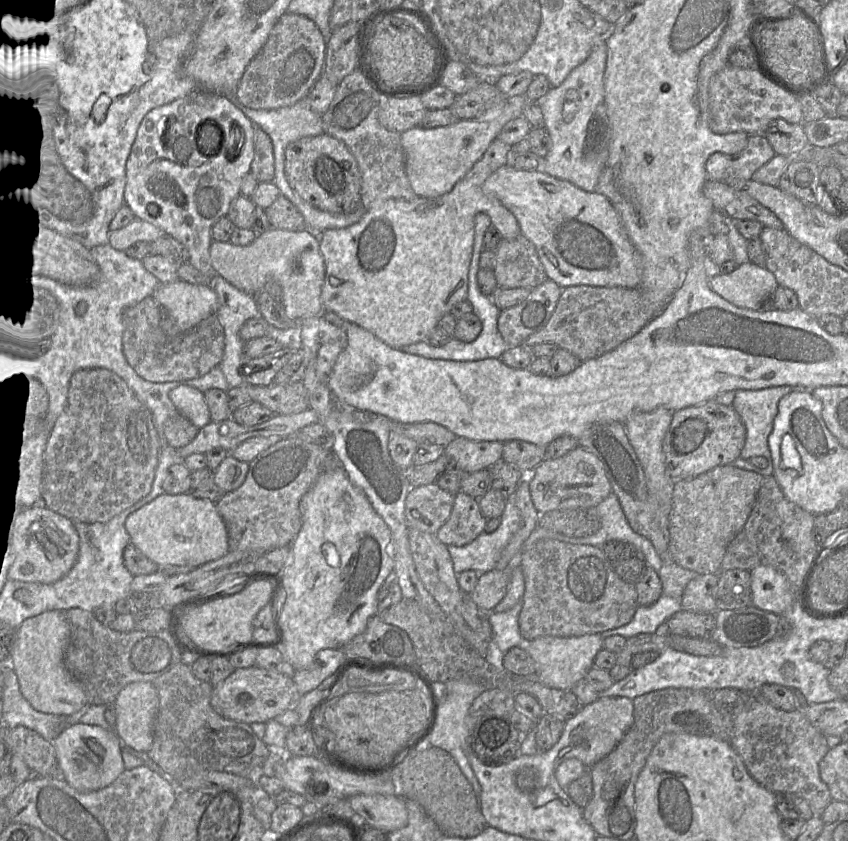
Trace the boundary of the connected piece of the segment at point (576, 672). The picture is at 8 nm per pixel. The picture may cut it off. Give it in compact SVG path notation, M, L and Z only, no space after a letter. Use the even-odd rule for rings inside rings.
M600 633L572 637L541 636L516 647L523 647L532 657L540 683L550 688L571 690L594 667L595 656L603 649L603 641Z

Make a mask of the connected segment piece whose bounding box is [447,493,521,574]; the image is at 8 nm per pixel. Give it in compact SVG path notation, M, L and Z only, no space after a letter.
M514 493L506 498L500 525L494 532L483 531L464 546L447 546L454 572L459 574L465 570L473 570L481 574L494 569L503 548L518 530L520 523L521 516L515 504Z

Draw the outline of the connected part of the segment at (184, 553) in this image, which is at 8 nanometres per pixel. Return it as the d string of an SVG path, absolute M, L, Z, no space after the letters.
M188 493L157 496L127 517L125 529L131 542L160 568L196 568L222 558L230 551L227 528L216 504Z

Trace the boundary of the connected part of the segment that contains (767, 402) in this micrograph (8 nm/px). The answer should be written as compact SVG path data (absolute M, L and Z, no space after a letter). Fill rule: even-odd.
M783 385L783 386L775 386L775 387L770 387L770 388L764 388L764 389L760 389L760 390L739 390L739 391L735 391L735 396L734 396L734 400L733 400L733 403L732 403L732 407L733 407L733 408L735 409L735 411L739 414L739 416L740 416L740 418L741 418L741 420L742 420L744 426L745 426L745 430L746 430L745 444L744 444L744 446L743 446L743 449L742 449L742 451L741 451L739 457L742 458L742 459L744 459L744 460L747 460L747 459L749 459L749 458L751 458L751 457L758 457L758 456L761 456L761 457L764 457L764 458L766 459L766 461L767 461L767 466L764 467L764 468L759 468L759 467L757 467L755 464L752 464L752 465L754 465L754 468L745 469L745 468L742 467L742 466L738 466L738 465L736 464L736 460L733 461L732 463L730 463L730 465L735 466L735 467L738 467L738 468L741 468L741 469L744 469L744 470L748 470L748 471L752 471L752 472L758 473L758 474L760 474L760 475L763 476L763 477L765 477L765 476L770 476L770 475L773 476L773 472L774 472L774 471L773 471L773 462L772 462L771 453L770 453L769 446L768 446L768 437L769 437L769 435L770 435L770 433L771 433L771 431L772 431L772 428L773 428L773 423L774 423L774 419L775 419L775 417L776 417L776 415L777 415L777 412L778 412L778 403L779 403L780 399L781 399L783 396L785 396L785 395L789 394L790 392L792 392L794 389L803 389L803 388L801 388L801 387L792 387L792 386L784 386L784 385Z

